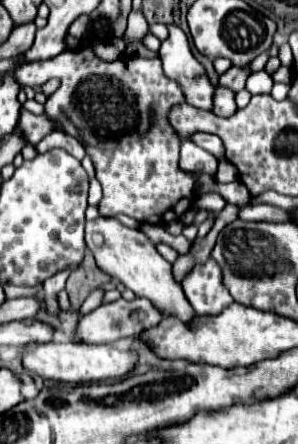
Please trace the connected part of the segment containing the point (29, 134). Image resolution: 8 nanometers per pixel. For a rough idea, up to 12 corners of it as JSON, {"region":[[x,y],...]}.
{"region":[[22,109],[16,133],[36,145],[52,129],[44,115]]}

